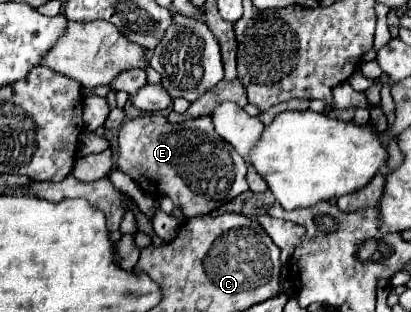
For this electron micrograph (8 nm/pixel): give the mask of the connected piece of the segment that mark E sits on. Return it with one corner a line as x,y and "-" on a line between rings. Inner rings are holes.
144,114
120,128
118,142
118,170
132,176
140,188
152,194
170,196
184,210
186,218
208,214
248,190
244,158
216,134
210,116
190,118
184,124
168,124
162,114

